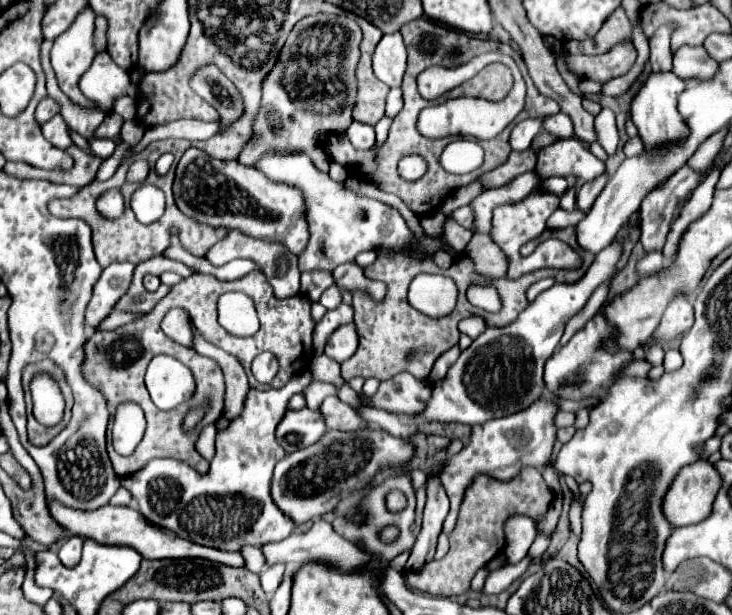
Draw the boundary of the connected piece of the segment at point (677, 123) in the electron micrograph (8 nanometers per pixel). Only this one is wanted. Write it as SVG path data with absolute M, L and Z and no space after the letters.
M651 72L645 82L641 84L639 92L631 100L631 118L633 124L639 130L639 136L643 138L645 146L657 146L667 144L671 140L683 140L687 136L685 122L681 120L677 112L677 96L685 90L685 82L673 72Z

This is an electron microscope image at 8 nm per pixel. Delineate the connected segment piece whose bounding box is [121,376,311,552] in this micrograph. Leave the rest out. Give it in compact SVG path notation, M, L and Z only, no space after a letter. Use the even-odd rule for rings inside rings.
M293 376L279 390L249 388L243 412L231 420L227 428L217 432L216 452L207 474L201 476L179 460L155 458L143 470L121 478L121 486L131 492L133 500L137 502L137 510L149 522L169 528L177 536L195 544L225 552L241 552L243 546L261 548L269 542L283 540L291 534L295 524L277 508L271 498L271 474L275 464L285 456L273 432L291 396L301 392L309 382L311 376ZM203 498L207 502L197 502ZM225 498L229 498L229 502Z

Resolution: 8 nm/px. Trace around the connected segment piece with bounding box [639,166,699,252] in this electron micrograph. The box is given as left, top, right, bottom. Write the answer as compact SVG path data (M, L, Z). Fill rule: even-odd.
M689 166L681 168L673 178L669 178L657 190L651 190L641 202L641 244L645 252L661 250L665 236L675 218L675 208L699 182Z

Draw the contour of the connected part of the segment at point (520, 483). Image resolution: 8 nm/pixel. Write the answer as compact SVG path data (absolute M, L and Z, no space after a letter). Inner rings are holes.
M525 466L517 476L513 476L507 482L487 474L477 474L471 486L465 490L457 524L449 536L449 552L441 560L431 560L421 570L405 574L407 584L419 588L421 592L431 592L437 596L453 596L467 592L475 572L489 564L495 558L495 554L503 550L503 522L513 514L527 514L531 518L537 518L541 516L541 512L545 512L549 500L553 500L553 492L547 488L537 468Z

